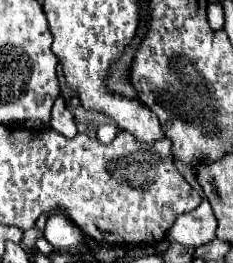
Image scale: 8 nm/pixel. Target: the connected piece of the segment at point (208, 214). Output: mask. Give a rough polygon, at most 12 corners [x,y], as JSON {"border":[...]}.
{"border":[[208,199],[176,217],[170,243],[200,247],[216,237]]}

